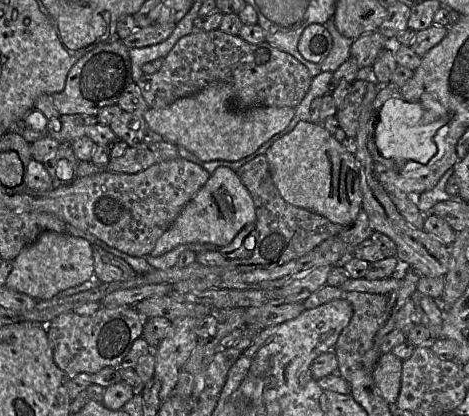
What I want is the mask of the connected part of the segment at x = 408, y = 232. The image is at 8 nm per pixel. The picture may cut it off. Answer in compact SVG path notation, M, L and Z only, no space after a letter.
M375 80L366 81L368 81L368 87L361 106L358 128L355 136L357 150L354 154L360 172L360 190L362 194L361 210L367 214L369 225L373 231L385 234L394 242L396 246L395 256L403 267L411 269L419 276L423 277L444 277L450 267L449 248L442 244L439 239L428 234L423 229L411 227L398 212L390 195L384 190L375 177L373 160L367 147L367 125L371 116L374 99L381 85Z

